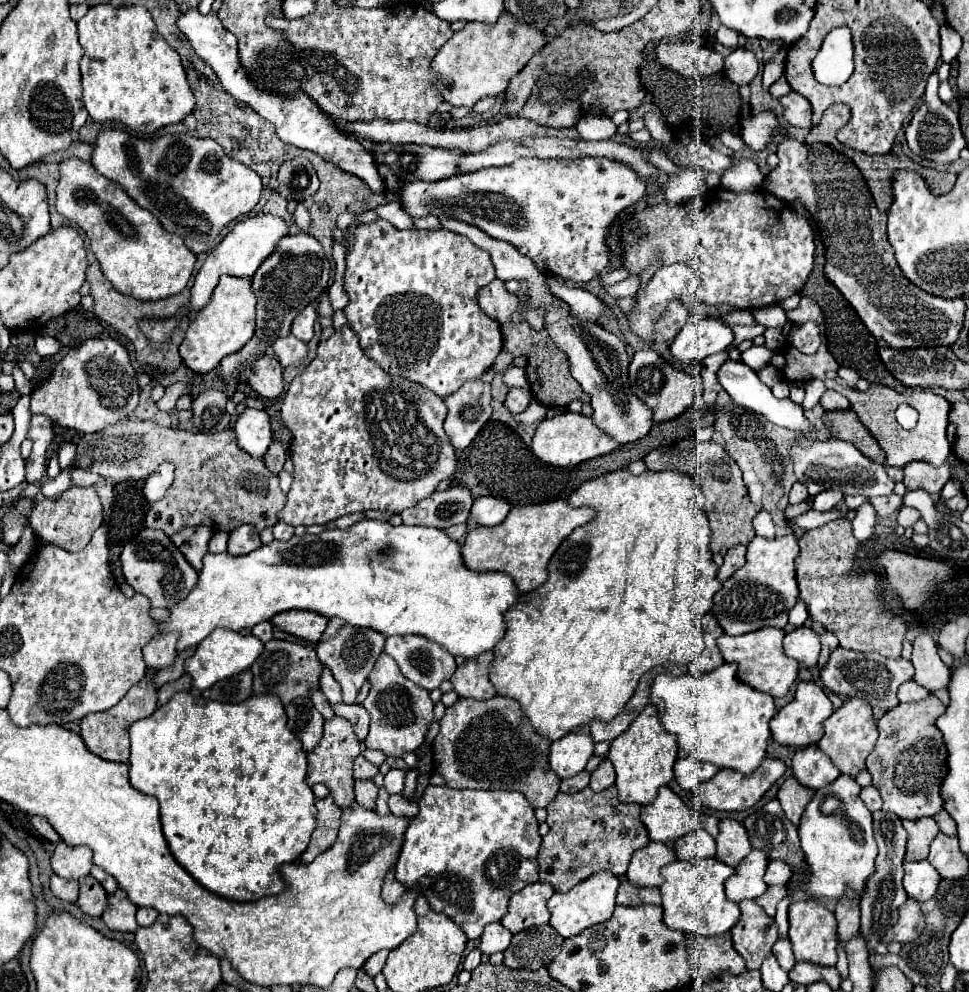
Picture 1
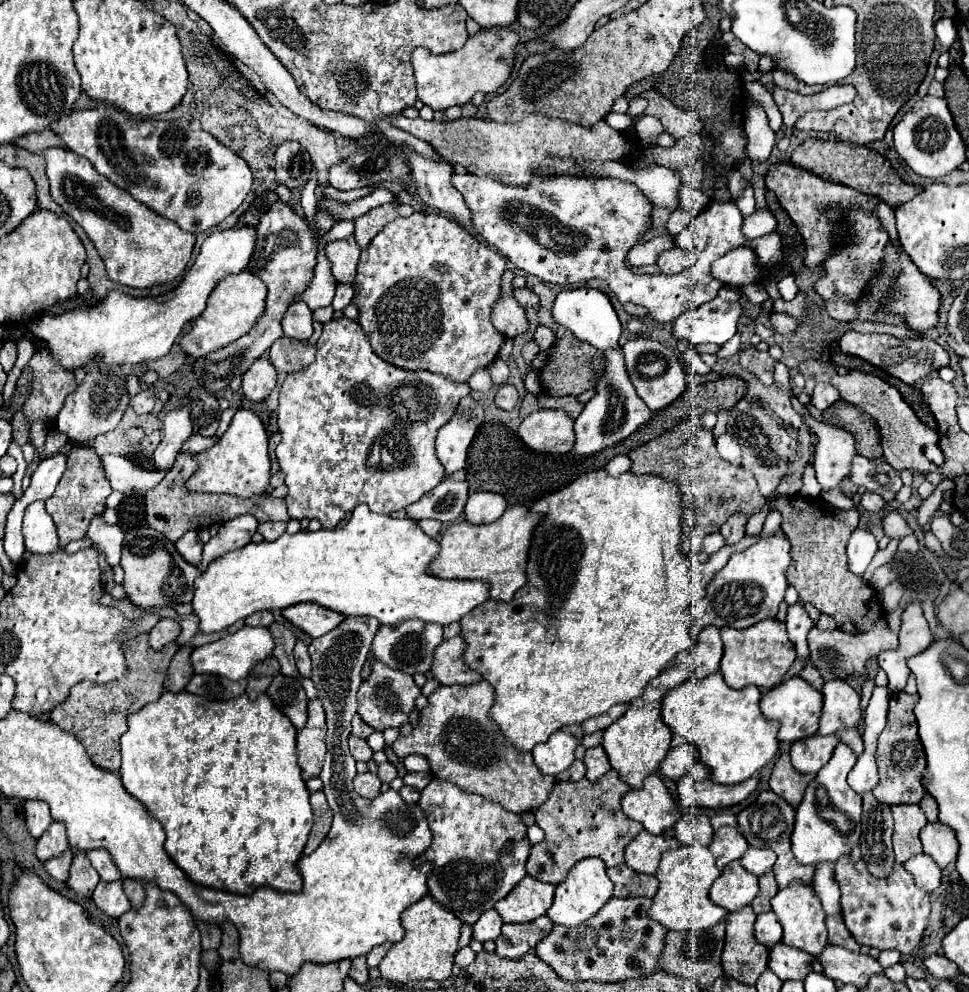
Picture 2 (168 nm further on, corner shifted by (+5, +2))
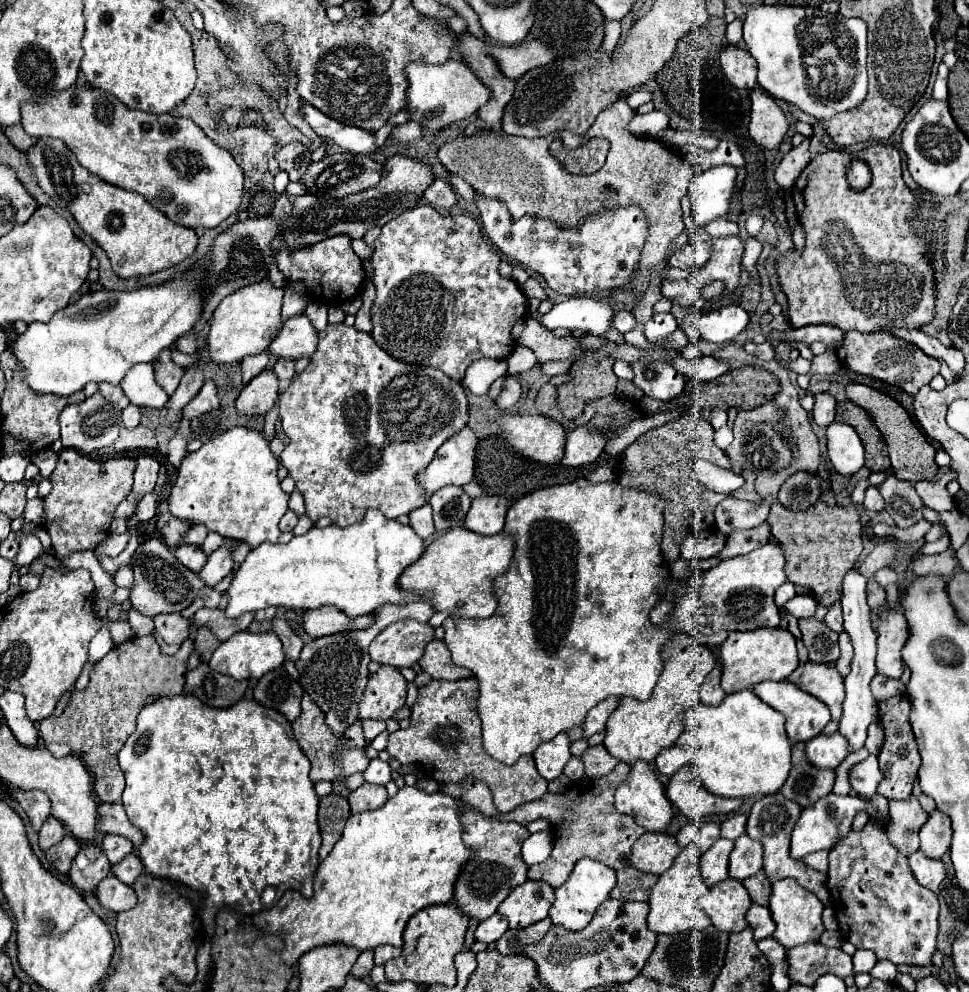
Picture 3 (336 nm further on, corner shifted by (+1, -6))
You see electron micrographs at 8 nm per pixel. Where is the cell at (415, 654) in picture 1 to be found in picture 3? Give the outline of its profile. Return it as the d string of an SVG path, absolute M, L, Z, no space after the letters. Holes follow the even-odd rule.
M399 620L389 624L369 646L369 654L373 662L393 668L413 668L429 640L435 640L435 630L429 624L417 620Z

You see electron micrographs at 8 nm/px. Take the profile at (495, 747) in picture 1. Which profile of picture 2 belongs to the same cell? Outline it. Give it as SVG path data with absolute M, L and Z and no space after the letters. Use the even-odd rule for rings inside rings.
M479 680L469 686L441 684L433 694L427 696L427 702L429 704L419 712L419 724L413 728L413 732L409 736L399 734L391 746L391 750L399 758L405 758L409 754L425 756L435 778L449 780L457 784L461 790L479 794L495 804L501 804L505 810L515 814L525 814L529 810L535 810L537 806L541 806L543 800L547 800L555 784L555 776L541 774L533 762L531 752L513 752L513 748L505 744L505 738L501 736L501 732L497 732L497 726L493 724L493 720L489 720L489 708L493 706L493 688L485 680Z

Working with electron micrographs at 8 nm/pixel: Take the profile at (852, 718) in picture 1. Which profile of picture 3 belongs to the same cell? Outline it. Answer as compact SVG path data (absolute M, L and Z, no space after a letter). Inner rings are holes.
M807 662L805 666L799 666L791 676L791 682L795 682L805 692L819 698L827 708L831 710L831 720L841 720L841 704L845 700L845 686L843 678L833 666L827 664L815 664Z

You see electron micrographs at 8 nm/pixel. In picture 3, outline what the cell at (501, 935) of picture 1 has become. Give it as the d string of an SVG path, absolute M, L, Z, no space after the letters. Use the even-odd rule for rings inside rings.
M495 912L491 918L479 922L479 926L475 930L475 938L483 944L493 944L507 932L507 928L509 928L507 920L499 912Z

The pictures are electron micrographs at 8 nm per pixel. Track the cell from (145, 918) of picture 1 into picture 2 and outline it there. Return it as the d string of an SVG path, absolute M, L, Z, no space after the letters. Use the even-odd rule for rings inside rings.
M123 878L123 888L125 888L125 894L129 894L129 900L131 900L131 906L133 908L139 908L145 900L145 890L143 890L143 884L137 882L137 880L129 880L129 878Z

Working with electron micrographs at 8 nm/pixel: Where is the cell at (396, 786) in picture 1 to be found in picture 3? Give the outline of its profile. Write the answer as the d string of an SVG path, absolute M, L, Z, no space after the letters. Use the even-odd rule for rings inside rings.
M375 758L375 760L369 762L363 776L365 776L365 782L385 786L391 780L391 766L389 766L389 762L383 762L383 760Z

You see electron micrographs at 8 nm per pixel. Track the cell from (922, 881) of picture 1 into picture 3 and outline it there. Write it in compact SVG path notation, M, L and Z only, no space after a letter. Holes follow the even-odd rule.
M915 852L909 856L909 866L919 884L923 884L931 892L939 894L941 882L945 878L945 866L941 860L931 860L923 852Z

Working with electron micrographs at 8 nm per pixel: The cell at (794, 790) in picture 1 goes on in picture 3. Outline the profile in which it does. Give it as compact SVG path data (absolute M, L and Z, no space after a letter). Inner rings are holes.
M805 744L793 746L793 766L779 794L797 802L801 808L809 808L813 802L831 792L835 782L835 770L813 768L805 758L803 746Z

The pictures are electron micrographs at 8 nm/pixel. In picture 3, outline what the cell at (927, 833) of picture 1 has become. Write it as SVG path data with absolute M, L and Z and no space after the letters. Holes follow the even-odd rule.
M911 796L907 800L889 800L891 822L887 826L889 842L905 856L919 850L919 830L929 818L919 806L917 798Z

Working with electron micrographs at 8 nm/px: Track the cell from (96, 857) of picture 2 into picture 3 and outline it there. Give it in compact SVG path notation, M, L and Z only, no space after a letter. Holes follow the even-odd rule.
M109 834L109 836L103 838L101 848L103 848L105 856L109 858L109 862L111 862L113 866L119 864L127 854L133 852L133 844L131 844L127 838L123 838L123 836L113 836L113 834Z

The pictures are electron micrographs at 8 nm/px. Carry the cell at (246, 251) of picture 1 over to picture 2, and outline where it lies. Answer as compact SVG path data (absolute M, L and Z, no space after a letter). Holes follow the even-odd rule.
M247 226L213 232L203 242L197 260L185 272L181 284L171 292L145 298L109 292L91 308L75 308L57 316L39 316L29 324L29 332L47 346L53 362L67 372L85 368L93 360L101 360L105 366L133 366L139 362L163 358L171 350L187 320L199 318L199 314L207 308L207 298L213 288L227 274L245 270L253 252L255 236L255 228Z

